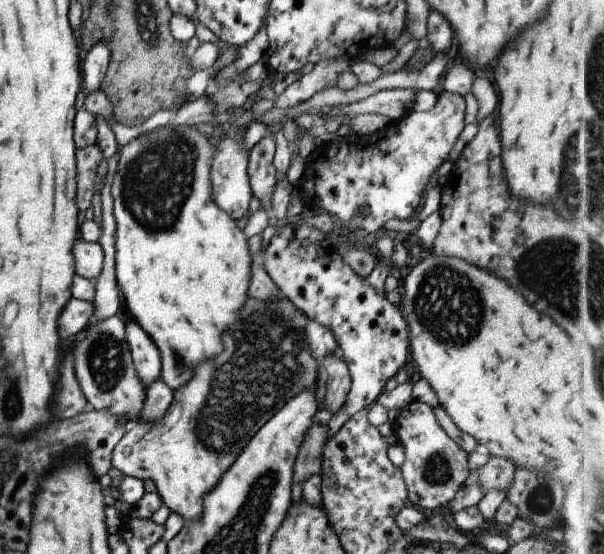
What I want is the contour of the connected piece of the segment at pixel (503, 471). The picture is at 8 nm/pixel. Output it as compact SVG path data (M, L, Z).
M490 456L488 462L479 469L479 480L483 493L492 490L510 489L514 483L516 465L511 459Z

